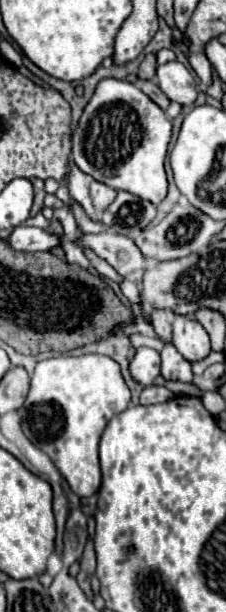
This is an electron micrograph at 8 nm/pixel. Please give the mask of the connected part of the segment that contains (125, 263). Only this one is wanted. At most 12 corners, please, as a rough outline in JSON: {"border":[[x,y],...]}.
{"border":[[111,232],[83,234],[91,248],[141,291],[147,258],[131,238]]}

